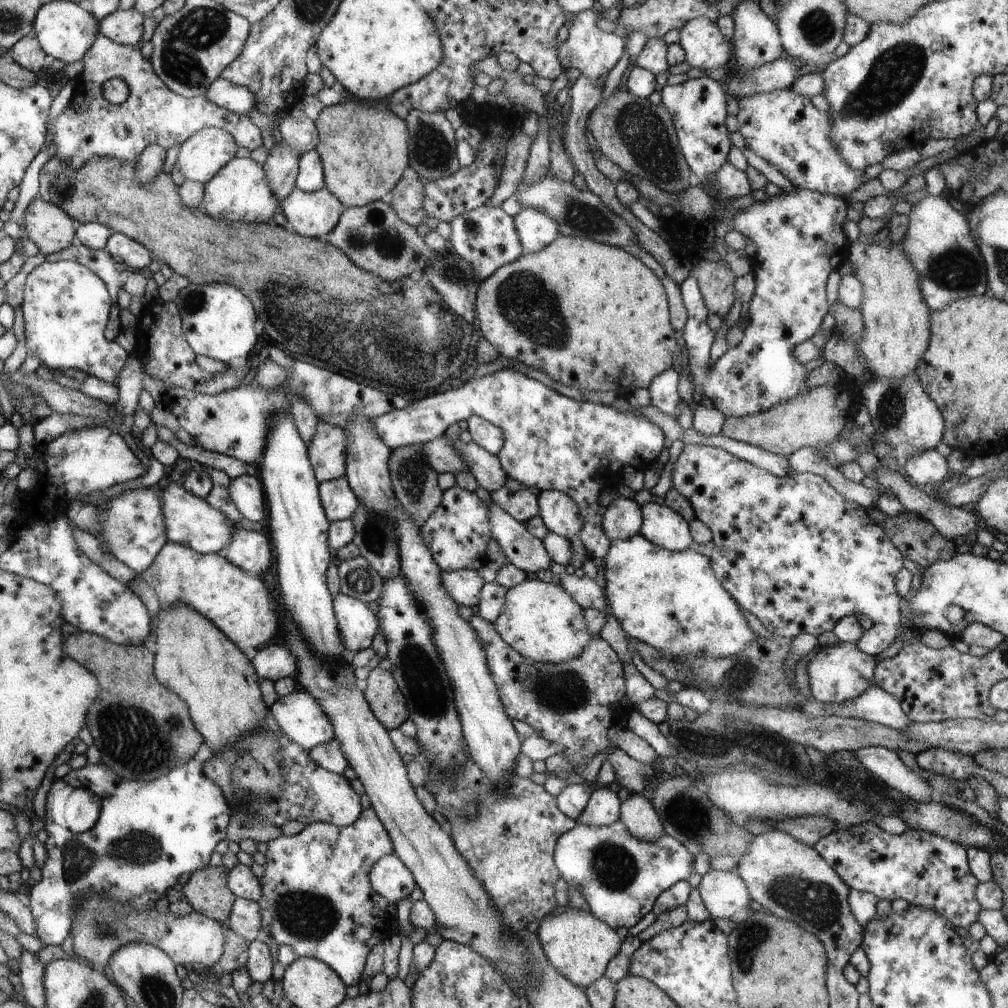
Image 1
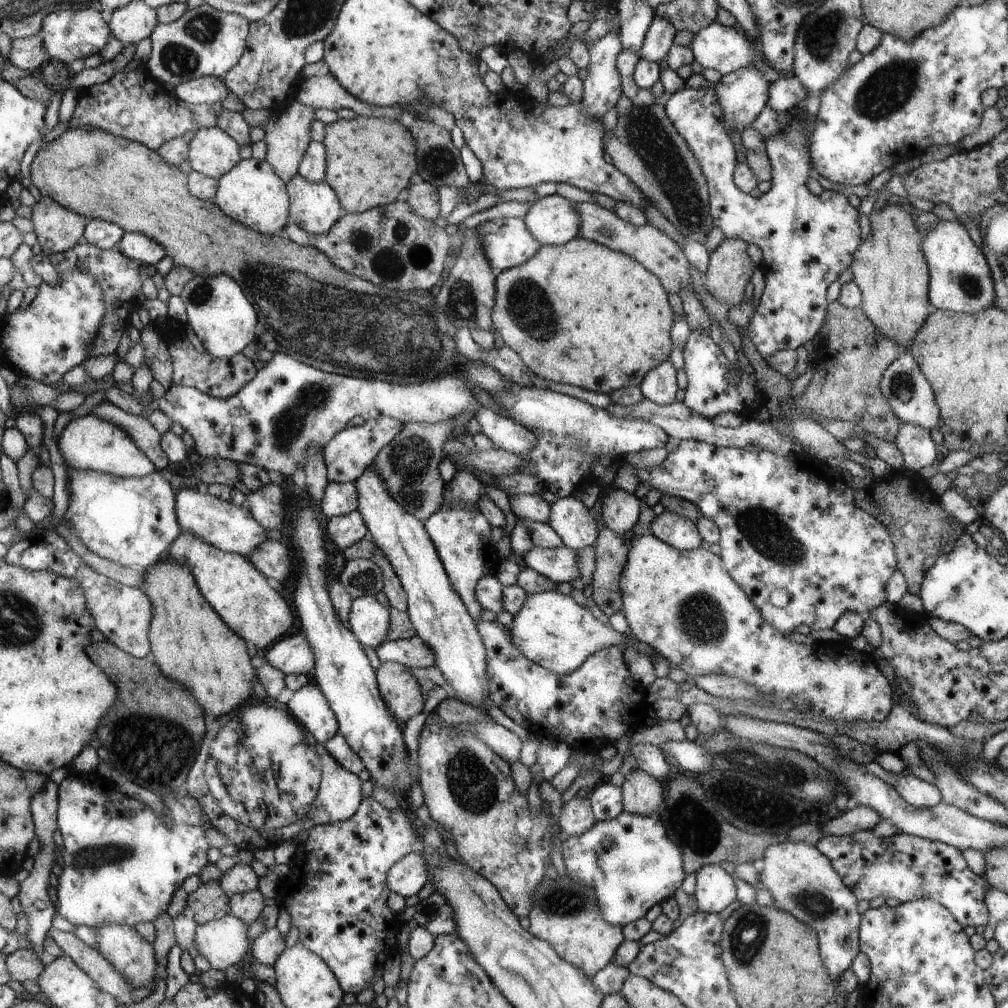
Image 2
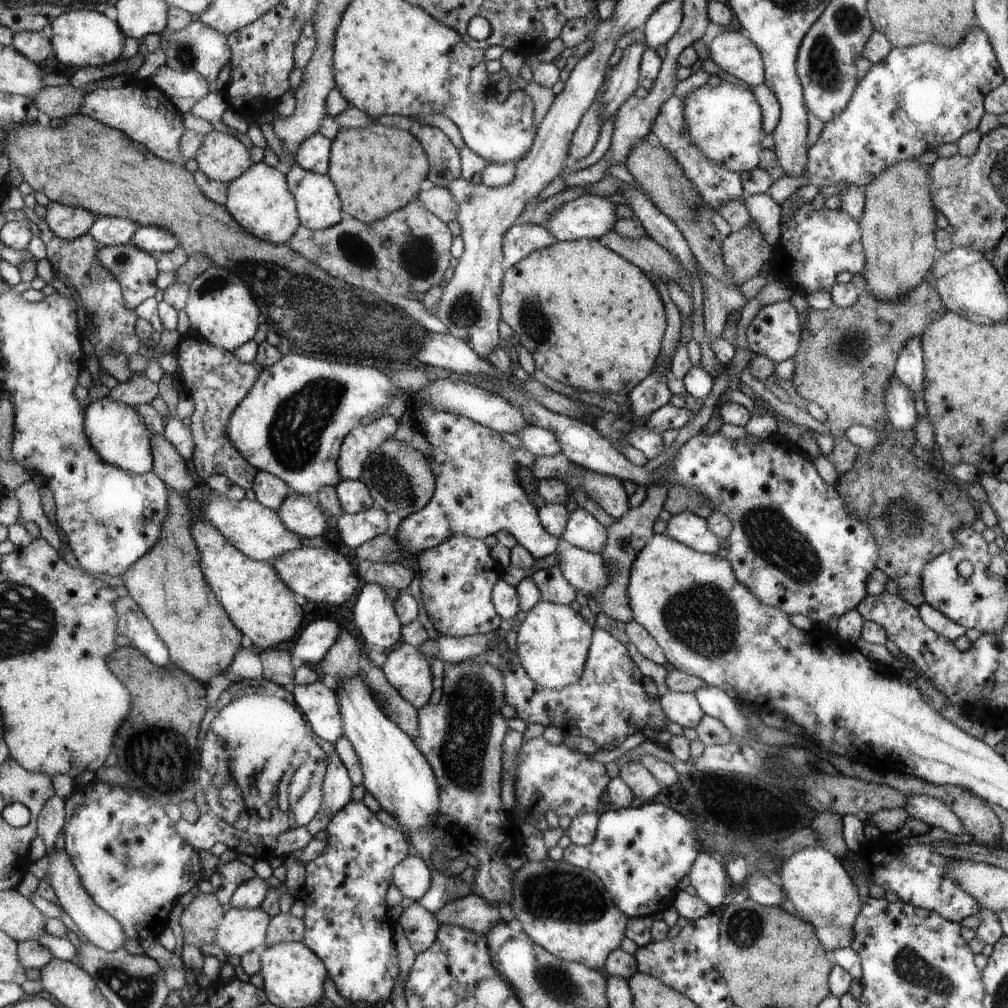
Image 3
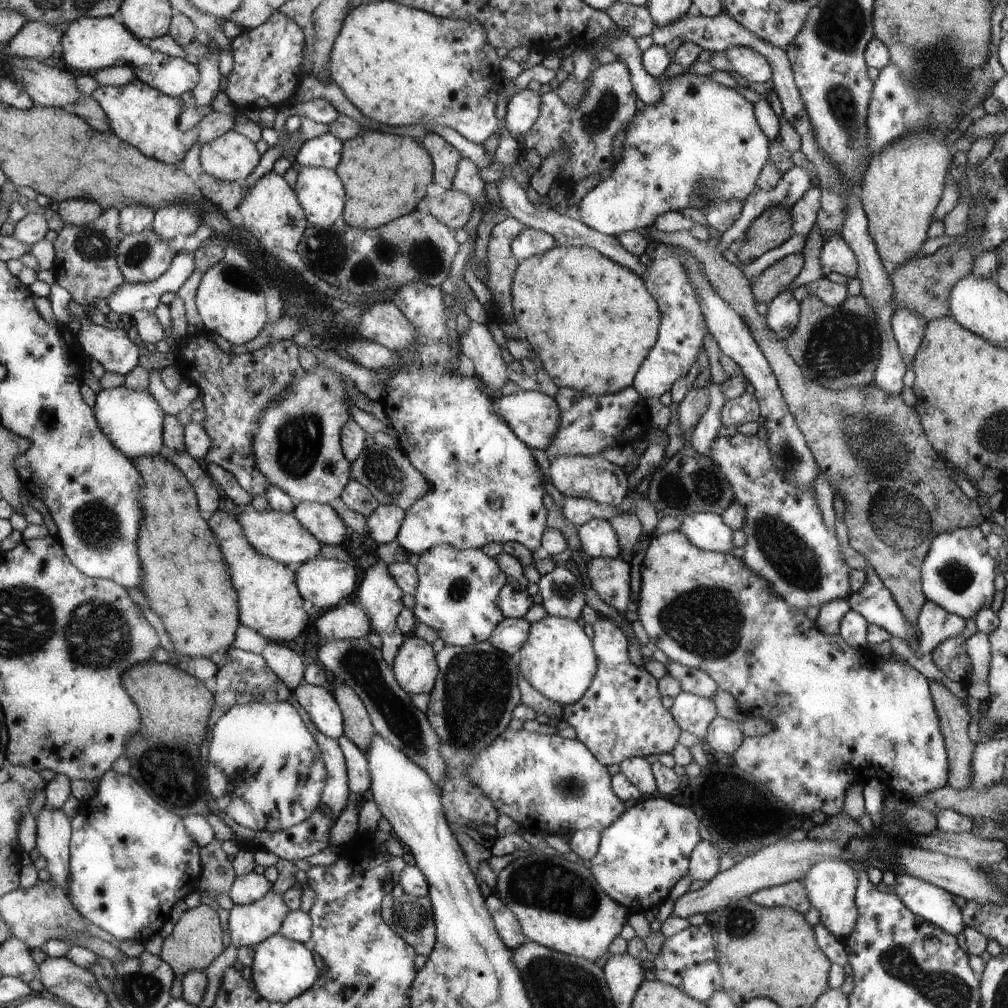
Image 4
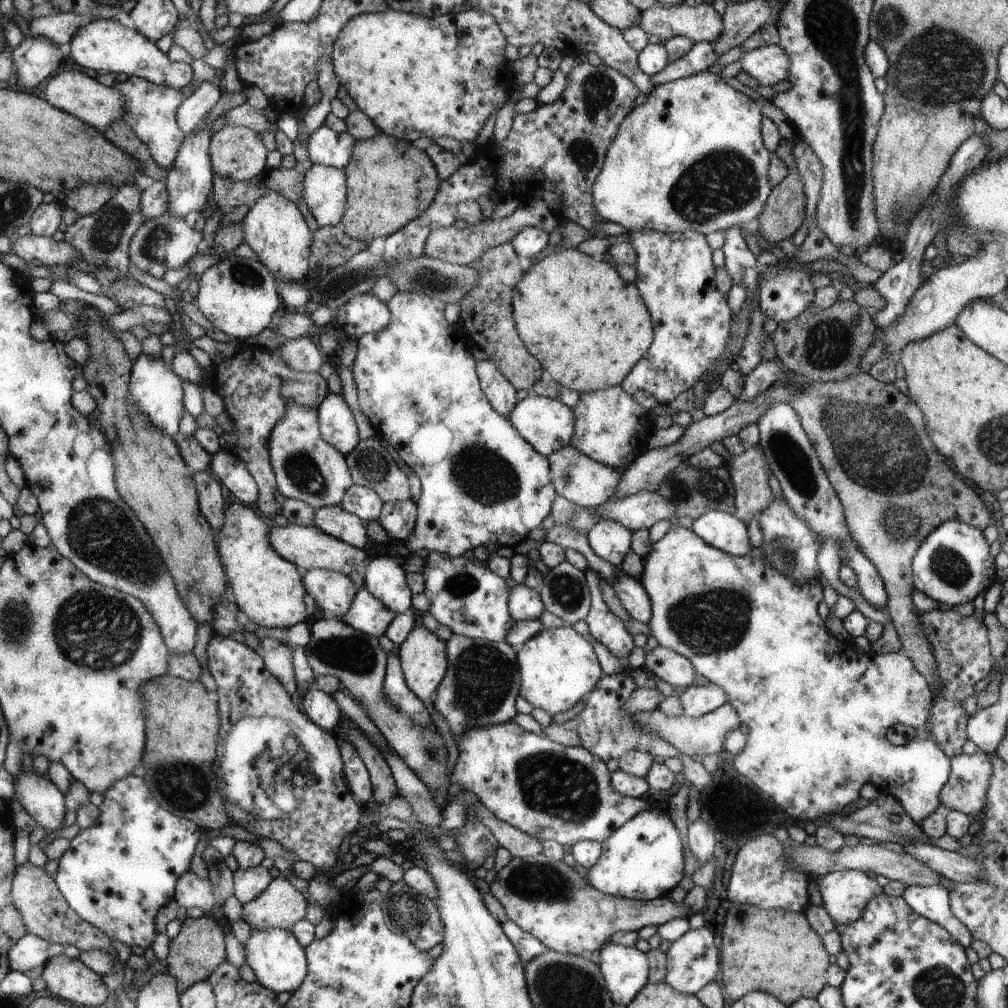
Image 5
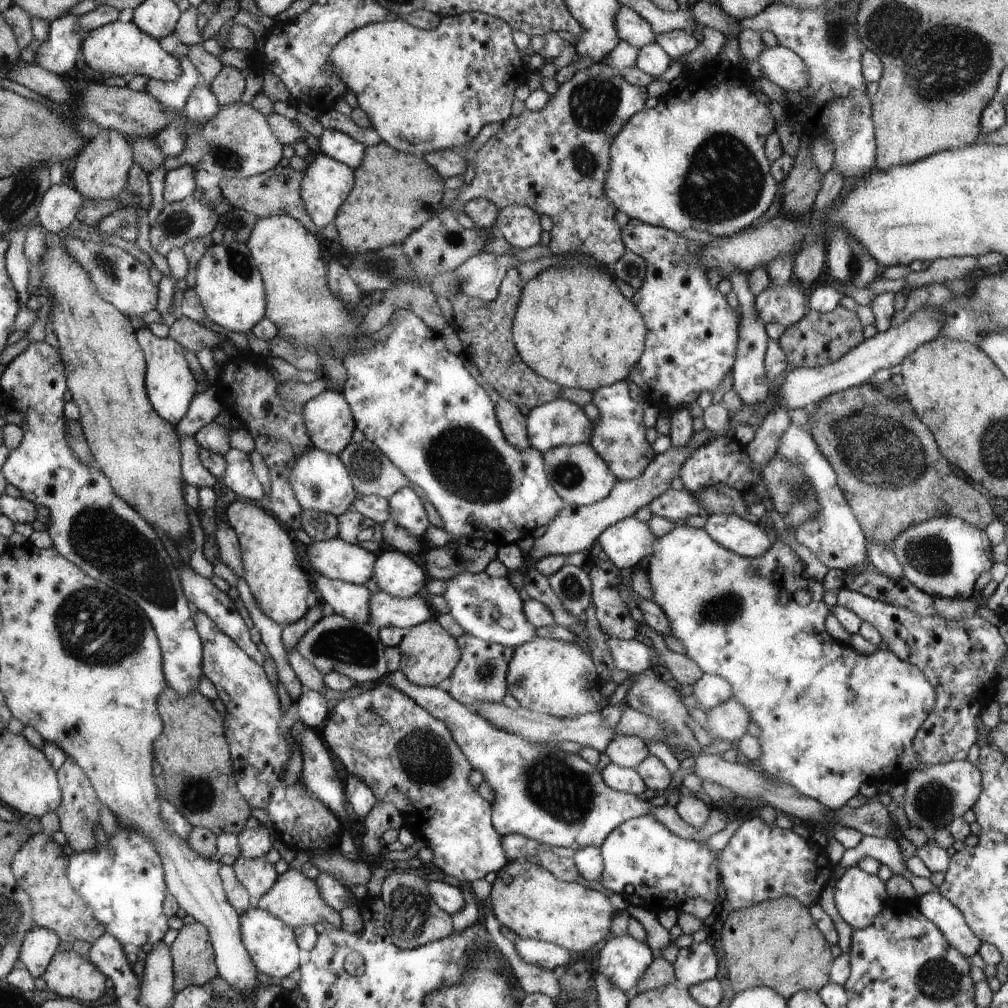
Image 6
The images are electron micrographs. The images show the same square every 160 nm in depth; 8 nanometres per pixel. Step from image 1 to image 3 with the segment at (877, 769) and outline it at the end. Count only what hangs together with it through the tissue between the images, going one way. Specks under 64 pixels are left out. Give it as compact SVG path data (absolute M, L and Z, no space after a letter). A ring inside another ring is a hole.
M911 794L907 796L907 806L904 808L922 822L931 827L937 826L948 832L948 834L959 834L966 832L964 821L941 800L926 795Z

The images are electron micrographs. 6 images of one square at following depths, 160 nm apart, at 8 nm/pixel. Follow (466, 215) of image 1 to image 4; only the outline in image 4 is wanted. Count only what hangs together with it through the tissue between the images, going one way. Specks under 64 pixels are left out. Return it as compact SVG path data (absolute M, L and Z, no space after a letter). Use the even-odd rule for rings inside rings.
M524 227L511 242L512 254L522 262L534 255L553 249L558 244L547 232L532 227Z

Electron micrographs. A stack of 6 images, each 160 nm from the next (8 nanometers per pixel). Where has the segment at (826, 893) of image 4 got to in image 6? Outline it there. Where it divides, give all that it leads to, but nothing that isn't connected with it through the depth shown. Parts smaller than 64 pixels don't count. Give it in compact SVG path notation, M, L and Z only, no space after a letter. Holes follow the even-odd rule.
M856 865L848 867L838 880L833 881L832 885L834 885L836 908L844 922L850 924L854 931L865 929L868 925L871 925L874 917L880 914L881 910L884 910L889 901L885 882L877 874L867 873Z

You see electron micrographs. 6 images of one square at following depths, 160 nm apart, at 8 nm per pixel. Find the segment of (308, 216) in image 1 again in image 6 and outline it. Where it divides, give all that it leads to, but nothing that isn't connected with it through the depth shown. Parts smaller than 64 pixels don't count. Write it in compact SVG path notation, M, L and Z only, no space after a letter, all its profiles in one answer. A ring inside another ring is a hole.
M317 152L308 164L301 182L301 197L316 230L319 231L325 224L333 222L340 206L344 204L348 195L351 194L351 190L355 187L356 178L355 169L350 168L347 164L342 164L327 154Z

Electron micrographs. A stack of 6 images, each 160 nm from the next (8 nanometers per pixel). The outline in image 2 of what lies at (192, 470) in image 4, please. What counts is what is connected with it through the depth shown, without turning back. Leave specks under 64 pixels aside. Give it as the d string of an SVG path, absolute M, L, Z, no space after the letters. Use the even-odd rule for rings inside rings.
M108 401L93 407L92 413L126 429L132 440L155 463L158 471L164 470L170 464L167 452L164 452L161 447L162 435L148 421L148 418L127 413Z

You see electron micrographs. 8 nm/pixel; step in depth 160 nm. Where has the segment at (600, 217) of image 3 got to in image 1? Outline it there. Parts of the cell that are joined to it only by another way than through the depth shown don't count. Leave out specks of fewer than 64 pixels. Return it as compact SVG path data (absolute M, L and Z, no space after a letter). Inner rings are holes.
M525 208L513 219L526 253L542 250L561 234L559 221L540 209Z

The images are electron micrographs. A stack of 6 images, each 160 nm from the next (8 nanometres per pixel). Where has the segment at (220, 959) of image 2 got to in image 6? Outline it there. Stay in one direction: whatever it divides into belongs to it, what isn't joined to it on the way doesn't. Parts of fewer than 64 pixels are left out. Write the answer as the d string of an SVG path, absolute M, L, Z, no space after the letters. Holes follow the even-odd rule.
M288 869L285 871L279 876L279 880L275 886L266 895L261 896L258 900L254 900L253 904L280 917L280 920L283 920L287 925L291 925L293 929L302 927L303 925L312 926L320 924L320 922L328 922L328 924L333 924L334 927L340 929L342 924L340 913L336 912L323 899L316 879L306 876L299 869Z

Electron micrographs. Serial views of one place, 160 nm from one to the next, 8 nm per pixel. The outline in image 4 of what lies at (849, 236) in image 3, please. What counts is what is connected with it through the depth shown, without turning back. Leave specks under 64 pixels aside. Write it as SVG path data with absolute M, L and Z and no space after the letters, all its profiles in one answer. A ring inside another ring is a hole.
M829 235L823 238L824 244L820 254L820 263L824 277L832 278L836 273L855 278L858 263L856 255L840 235Z

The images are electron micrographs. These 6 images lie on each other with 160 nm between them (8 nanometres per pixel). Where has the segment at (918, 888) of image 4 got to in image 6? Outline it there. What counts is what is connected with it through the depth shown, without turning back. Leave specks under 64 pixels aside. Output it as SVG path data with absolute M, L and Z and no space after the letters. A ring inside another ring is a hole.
M932 891L919 897L920 912L931 920L944 933L947 941L960 954L971 958L983 945L974 931L968 926L962 913L940 891Z

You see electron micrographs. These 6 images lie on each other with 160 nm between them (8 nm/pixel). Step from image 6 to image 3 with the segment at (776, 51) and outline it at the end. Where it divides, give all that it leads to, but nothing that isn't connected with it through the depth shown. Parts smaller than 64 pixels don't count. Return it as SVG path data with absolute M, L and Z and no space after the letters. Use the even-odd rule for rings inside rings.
M723 30L708 46L710 58L722 70L747 82L750 87L764 84L766 66L762 50L745 34L736 30Z

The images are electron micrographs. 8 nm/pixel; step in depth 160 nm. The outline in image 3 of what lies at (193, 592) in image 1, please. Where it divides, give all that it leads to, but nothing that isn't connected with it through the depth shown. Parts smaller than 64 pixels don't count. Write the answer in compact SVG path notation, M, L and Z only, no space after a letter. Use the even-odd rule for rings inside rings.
M195 519L191 531L199 545L203 575L240 632L249 636L253 647L260 652L288 646L302 626L304 612L294 602L292 589L276 572L274 564L254 560L243 553L209 520Z

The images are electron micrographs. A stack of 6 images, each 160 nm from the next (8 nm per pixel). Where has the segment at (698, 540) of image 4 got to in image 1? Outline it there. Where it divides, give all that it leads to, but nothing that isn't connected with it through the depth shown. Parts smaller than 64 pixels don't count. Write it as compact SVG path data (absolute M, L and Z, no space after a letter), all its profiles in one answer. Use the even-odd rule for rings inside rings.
M665 504L641 505L643 523L641 532L649 541L674 551L690 549L695 544L690 524Z

